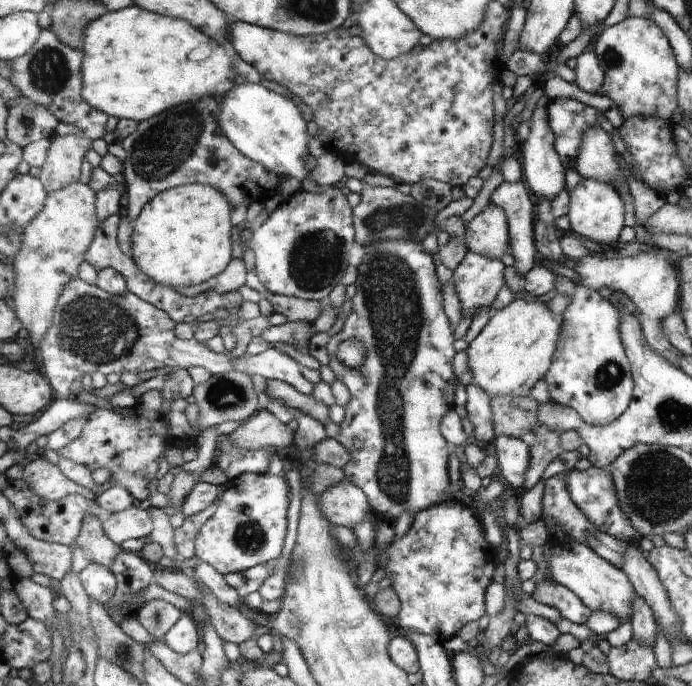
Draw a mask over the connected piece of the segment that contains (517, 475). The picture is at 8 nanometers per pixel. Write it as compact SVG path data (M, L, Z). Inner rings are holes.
M497 436L493 443L498 459L497 469L520 495L523 492L524 474L530 466L530 447L522 439L512 436Z

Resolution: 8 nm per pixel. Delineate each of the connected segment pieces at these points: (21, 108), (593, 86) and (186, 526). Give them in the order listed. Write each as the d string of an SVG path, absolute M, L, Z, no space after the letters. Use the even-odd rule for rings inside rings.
M25 95L20 100L14 100L10 107L7 134L22 149L58 135L58 126L62 122L50 108Z
M590 48L576 57L575 83L586 94L600 95L603 83L603 70L596 53Z
M215 504L206 508L202 513L186 516L184 524L176 529L175 544L179 552L180 559L191 559L196 554L195 539L202 526L212 517L215 512Z

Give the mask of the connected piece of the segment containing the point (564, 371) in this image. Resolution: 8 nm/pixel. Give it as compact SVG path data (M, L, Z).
M576 285L566 309L559 316L562 326L562 338L557 340L553 364L544 380L548 384L550 401L563 407L573 408L586 424L604 425L614 422L626 412L632 402L632 375L630 360L625 354L624 344L620 342L620 312L608 299L604 299L598 291L590 290L586 286Z

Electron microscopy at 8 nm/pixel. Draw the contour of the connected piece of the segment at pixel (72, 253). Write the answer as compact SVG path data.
M82 182L57 192L49 192L45 210L37 218L34 218L33 222L30 222L22 234L22 247L15 259L17 284L13 299L18 315L29 330L35 346L40 346L41 341L53 326L62 294L72 281L79 278L80 266L82 266L82 262L86 261L87 253L96 239L98 228L102 224L97 214L97 203L98 192L94 191L92 186L82 184Z

